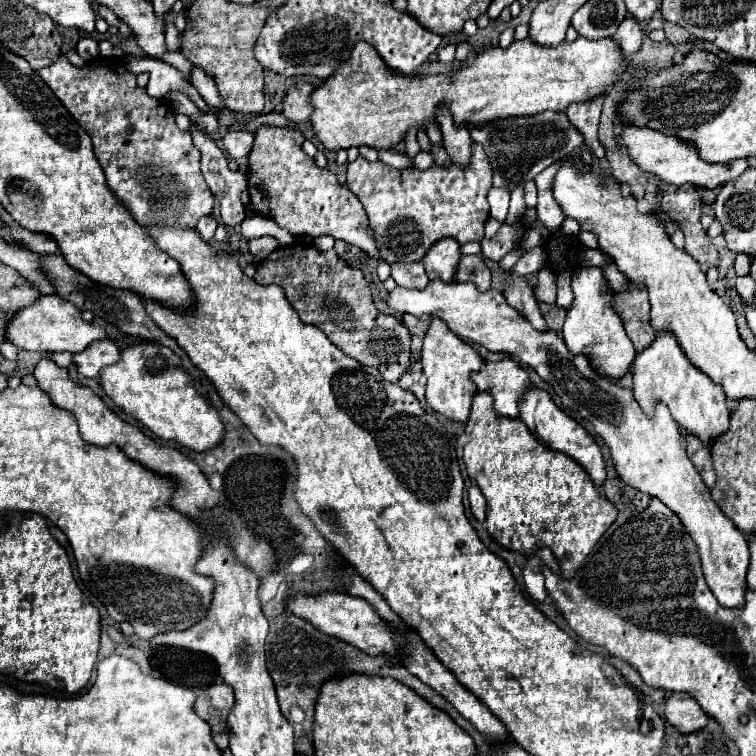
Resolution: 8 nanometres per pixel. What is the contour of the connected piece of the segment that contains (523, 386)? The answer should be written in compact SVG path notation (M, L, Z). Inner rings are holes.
M512 359L486 363L484 369L470 375L478 391L494 397L494 407L500 415L518 417L518 399L530 387L528 373Z

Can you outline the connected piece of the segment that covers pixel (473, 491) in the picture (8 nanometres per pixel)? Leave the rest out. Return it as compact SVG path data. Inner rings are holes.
M472 485L470 491L468 491L468 497L470 497L472 515L474 515L480 523L484 523L484 519L486 519L486 499L484 499L480 487L478 487L478 485Z

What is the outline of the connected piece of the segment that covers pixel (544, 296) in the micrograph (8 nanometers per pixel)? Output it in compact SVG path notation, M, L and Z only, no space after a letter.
M540 269L538 271L536 299L544 301L544 303L554 303L556 301L556 283L554 283L554 275L552 275L550 269Z

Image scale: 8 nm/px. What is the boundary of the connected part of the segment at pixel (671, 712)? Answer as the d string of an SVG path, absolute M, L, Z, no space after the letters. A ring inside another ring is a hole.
M672 693L666 701L666 721L680 733L696 733L708 725L708 715L694 697L686 693Z

